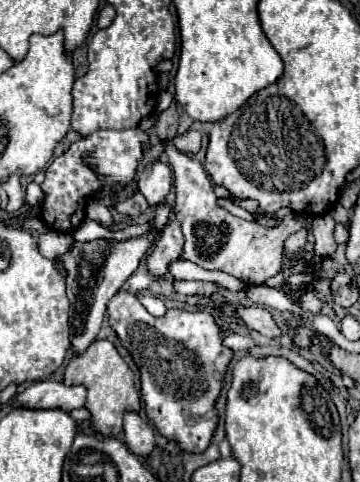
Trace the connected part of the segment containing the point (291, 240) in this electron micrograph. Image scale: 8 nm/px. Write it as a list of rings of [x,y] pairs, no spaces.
[[[304,226],[302,230],[298,230],[296,234],[292,234],[292,236],[288,236],[288,240],[286,240],[286,244],[284,244],[284,252],[288,254],[288,256],[296,256],[302,248],[304,248],[304,244],[306,244],[306,236],[308,236],[308,226]]]

